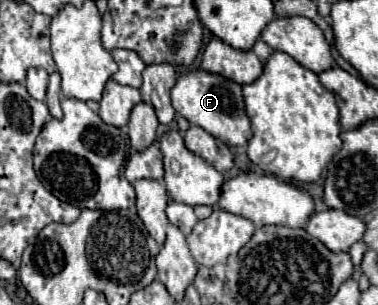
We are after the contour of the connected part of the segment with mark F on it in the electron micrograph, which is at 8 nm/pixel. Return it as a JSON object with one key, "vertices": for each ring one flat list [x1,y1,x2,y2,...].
{"vertices":[[205,69,185,71,177,77,171,89,171,101,175,111,183,115,191,125,203,127,207,133,215,135,217,139,223,139,229,147,247,145,251,129,249,129,249,119,245,115,245,103,241,97,239,83,217,73,209,73]]}

